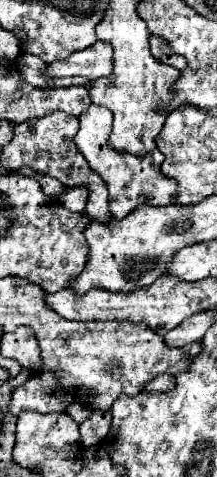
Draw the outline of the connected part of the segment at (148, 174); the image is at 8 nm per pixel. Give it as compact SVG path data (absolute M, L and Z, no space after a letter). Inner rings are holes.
M90 106L88 110L82 112L80 120L80 130L74 138L74 144L78 146L80 154L86 158L88 166L102 176L108 188L108 210L114 218L124 218L128 216L138 204L150 204L150 206L166 206L174 200L176 194L176 182L160 174L162 158L164 154L160 150L152 150L146 156L134 156L128 152L116 152L108 144L108 136L112 130L112 114L110 110L102 106Z

